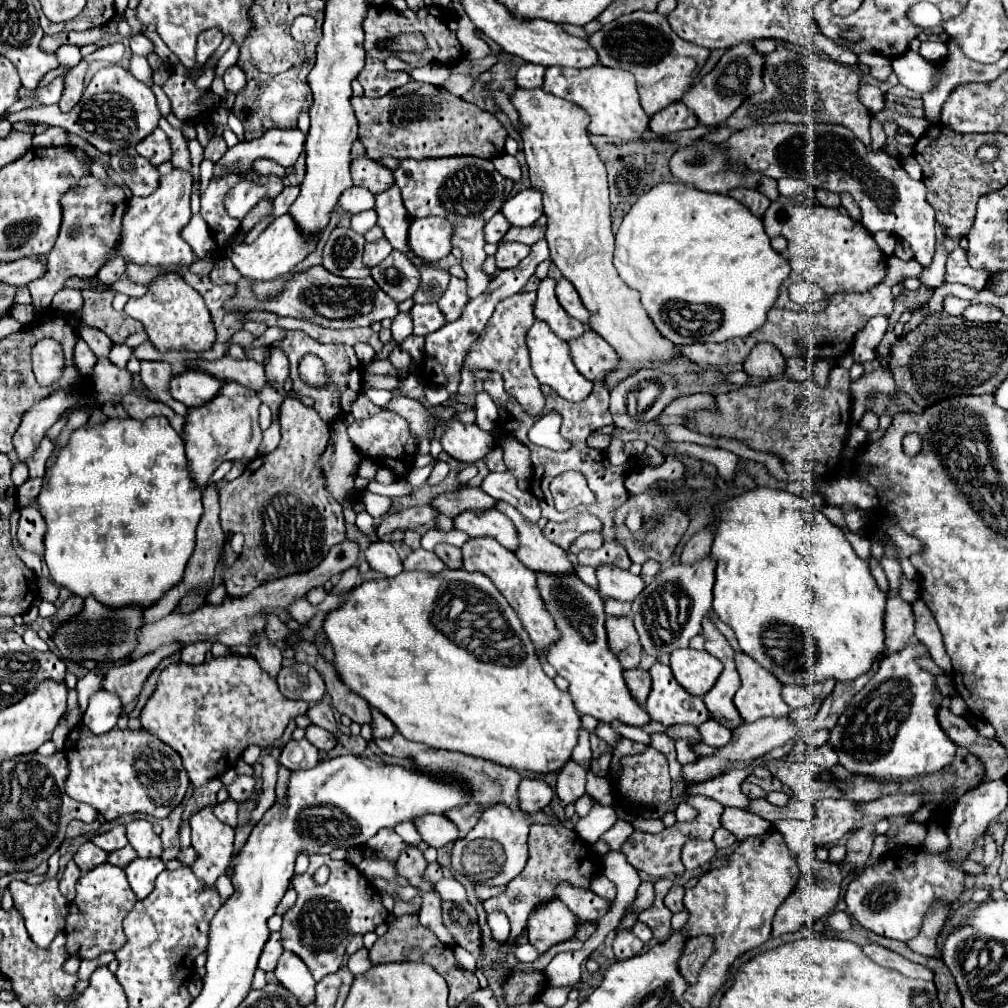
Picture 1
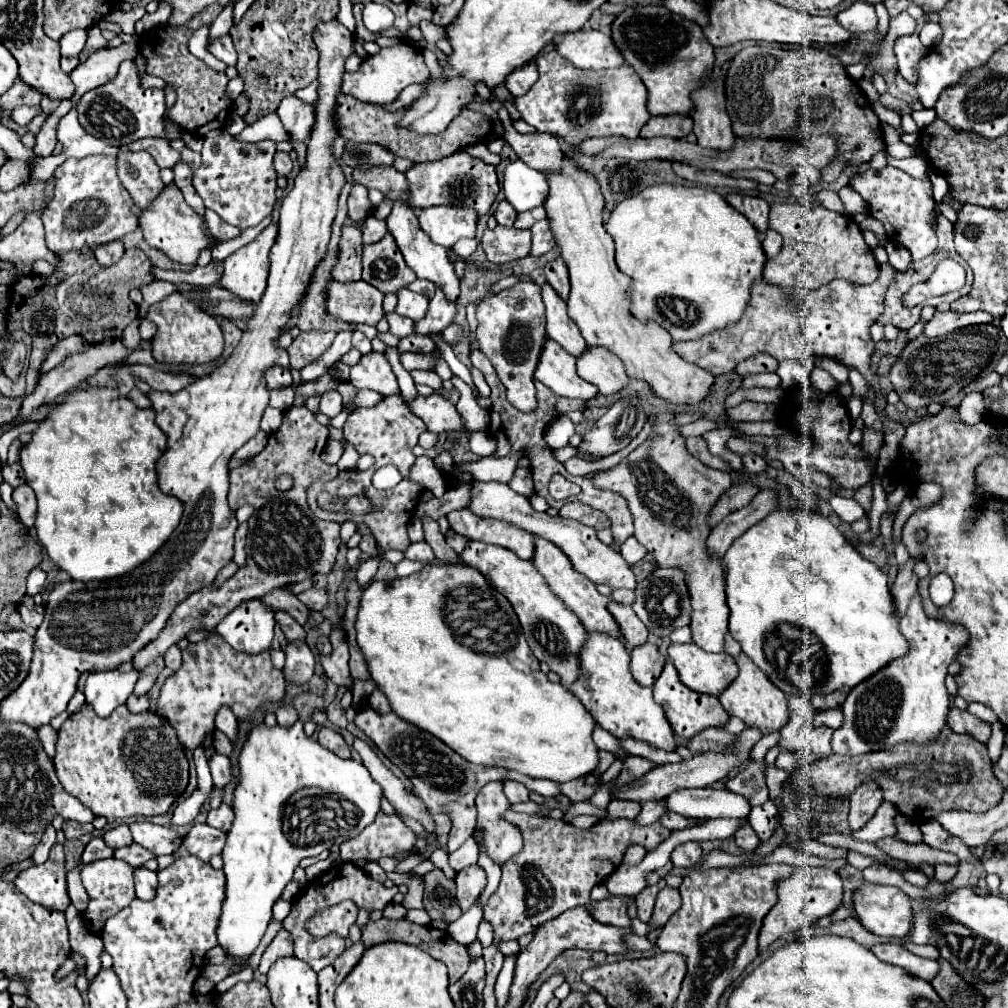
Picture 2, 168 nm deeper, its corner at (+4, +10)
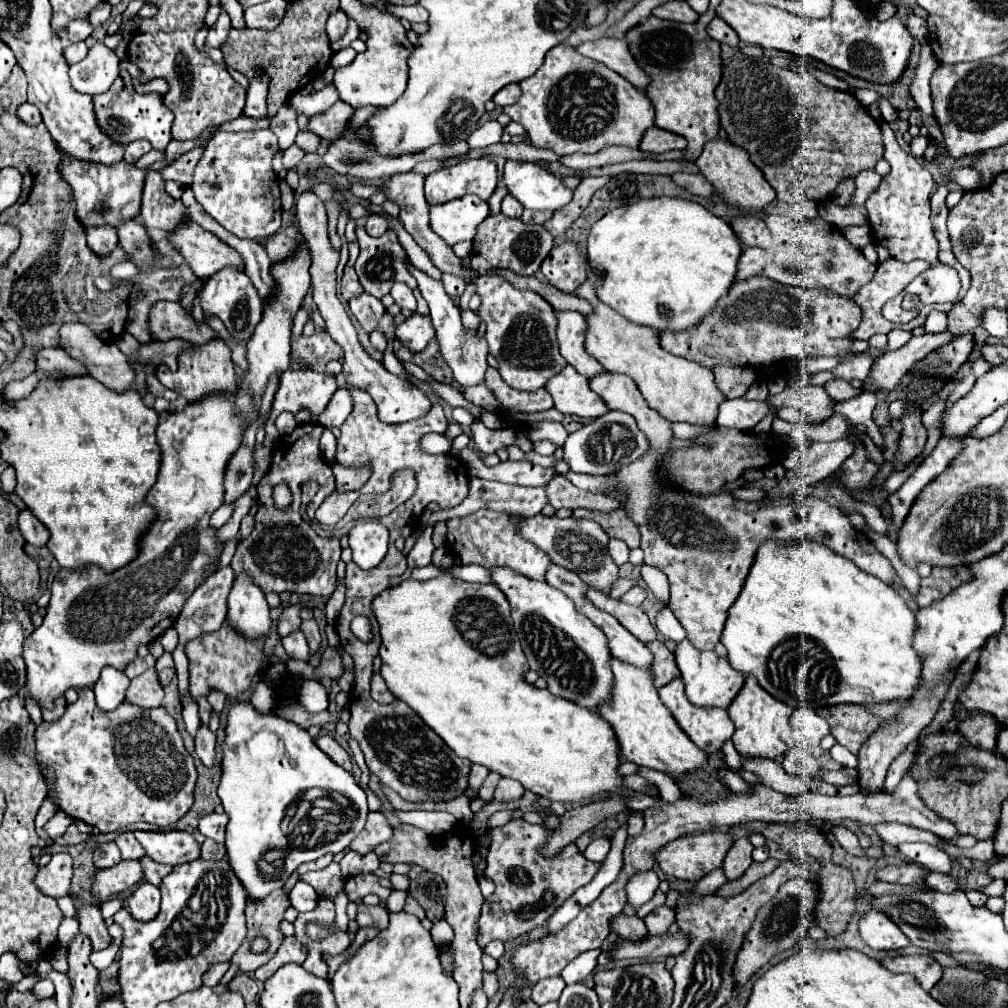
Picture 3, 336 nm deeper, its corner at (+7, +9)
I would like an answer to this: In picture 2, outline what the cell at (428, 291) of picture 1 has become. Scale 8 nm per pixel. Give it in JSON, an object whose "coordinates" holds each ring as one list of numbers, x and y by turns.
{"coordinates":[[416,279,416,281,412,281,412,283,408,285,408,289,412,289,412,291,416,291,416,293,420,293,420,295,432,299,436,287,434,287,430,281,420,281,420,279]]}

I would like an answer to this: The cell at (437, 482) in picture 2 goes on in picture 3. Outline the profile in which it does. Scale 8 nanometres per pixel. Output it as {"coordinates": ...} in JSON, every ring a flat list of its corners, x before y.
{"coordinates":[[428,526,423,531,423,534,419,536,417,544,411,548,411,552,407,554,407,562,409,562,409,568,421,568,421,566,429,566,431,564,431,554,435,550,431,539,433,533,433,527]]}

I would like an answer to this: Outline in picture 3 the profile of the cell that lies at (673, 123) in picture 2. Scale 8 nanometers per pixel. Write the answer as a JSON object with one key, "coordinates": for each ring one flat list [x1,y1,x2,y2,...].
{"coordinates":[[653,126,653,128,649,128,649,130,645,132,639,148,641,148,643,152,663,154,663,152,671,152,671,150,685,150,685,146,687,146,687,140,685,140,685,138]]}

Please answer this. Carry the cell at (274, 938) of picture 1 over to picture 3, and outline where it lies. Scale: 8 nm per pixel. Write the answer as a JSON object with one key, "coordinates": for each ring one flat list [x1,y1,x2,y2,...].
{"coordinates":[[289,936,289,938,285,938,285,942,283,942,281,948,277,950,277,954,275,954,265,966,261,966,261,968,255,970,255,978,261,980,261,982,265,982,265,980,267,980,269,976,273,976,281,966,285,966,285,964,289,964,289,962,303,964,305,958,307,958,307,948,305,948,301,942,297,942,295,936]]}

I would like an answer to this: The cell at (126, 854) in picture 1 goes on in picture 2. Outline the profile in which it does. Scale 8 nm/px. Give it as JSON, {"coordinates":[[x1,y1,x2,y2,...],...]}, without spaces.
{"coordinates":[[132,843,132,845,128,845,128,847,120,847,120,849,116,849,116,851,114,851,114,857,124,859,124,861,130,863,132,867,136,867,136,865,144,865,144,863,146,863,148,859,152,859,154,855,148,853,144,847]]}

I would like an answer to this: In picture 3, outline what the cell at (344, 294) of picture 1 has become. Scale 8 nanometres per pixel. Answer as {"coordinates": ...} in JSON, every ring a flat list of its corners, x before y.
{"coordinates":[[369,294,353,298,353,302,349,300,349,308,365,332,373,332,381,320,381,316,385,314,385,306,381,304,381,300,373,298]]}

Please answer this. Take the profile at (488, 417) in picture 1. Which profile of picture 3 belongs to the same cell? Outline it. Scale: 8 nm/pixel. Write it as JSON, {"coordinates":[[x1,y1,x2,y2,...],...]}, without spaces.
{"coordinates":[[409,264,409,270,413,274,413,278,419,282,419,290,423,294,423,298,429,304,431,310,431,322,435,328,435,338,439,342,439,352,443,356,443,360,449,364,449,368,453,370,455,380,463,386,463,388,471,388,479,382,483,382,485,378,485,370,487,370,487,342,485,338,477,332,477,328,465,328,459,316,459,310,455,308,451,296,445,292,443,282,437,282,433,278,429,278,427,274,423,274,421,270,417,270,415,266]]}

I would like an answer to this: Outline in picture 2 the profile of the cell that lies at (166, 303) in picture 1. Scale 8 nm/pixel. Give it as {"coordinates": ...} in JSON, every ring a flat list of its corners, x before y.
{"coordinates":[[180,291,170,293,160,303,148,307,146,317,156,325,156,337,152,337,152,355,164,363,206,363,220,357,224,339,218,321,202,311,194,301,186,299]]}

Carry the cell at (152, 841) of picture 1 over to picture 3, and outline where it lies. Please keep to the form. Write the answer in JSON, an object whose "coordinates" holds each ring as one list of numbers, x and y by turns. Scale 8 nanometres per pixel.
{"coordinates":[[135,832,135,838,149,858,169,866,181,866,201,854,201,846,189,832]]}

